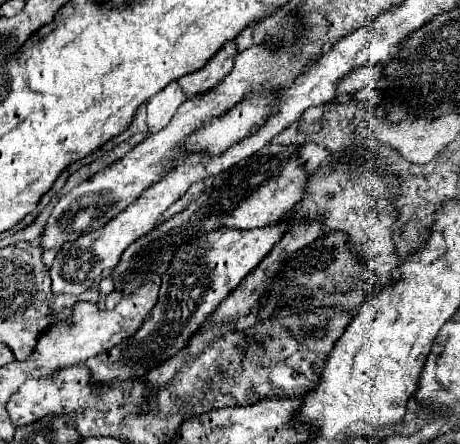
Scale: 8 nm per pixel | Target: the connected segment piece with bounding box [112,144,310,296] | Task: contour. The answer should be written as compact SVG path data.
M266 144L262 150L240 160L226 172L214 176L212 182L186 210L182 210L162 226L154 228L152 232L136 240L132 246L128 246L122 254L120 264L112 272L116 288L122 290L124 296L130 296L130 292L138 288L142 280L160 282L160 276L166 270L166 264L170 264L170 256L174 254L178 244L186 242L194 232L210 232L218 228L248 230L274 224L286 212L294 210L296 204L302 200L308 178L310 174L300 162L300 146Z

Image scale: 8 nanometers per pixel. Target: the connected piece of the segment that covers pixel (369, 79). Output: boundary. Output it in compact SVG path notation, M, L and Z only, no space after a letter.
M378 62L378 64L362 64L360 68L354 68L354 72L350 72L346 78L338 80L336 84L336 98L338 96L354 96L364 88L374 88L382 76L386 62Z

